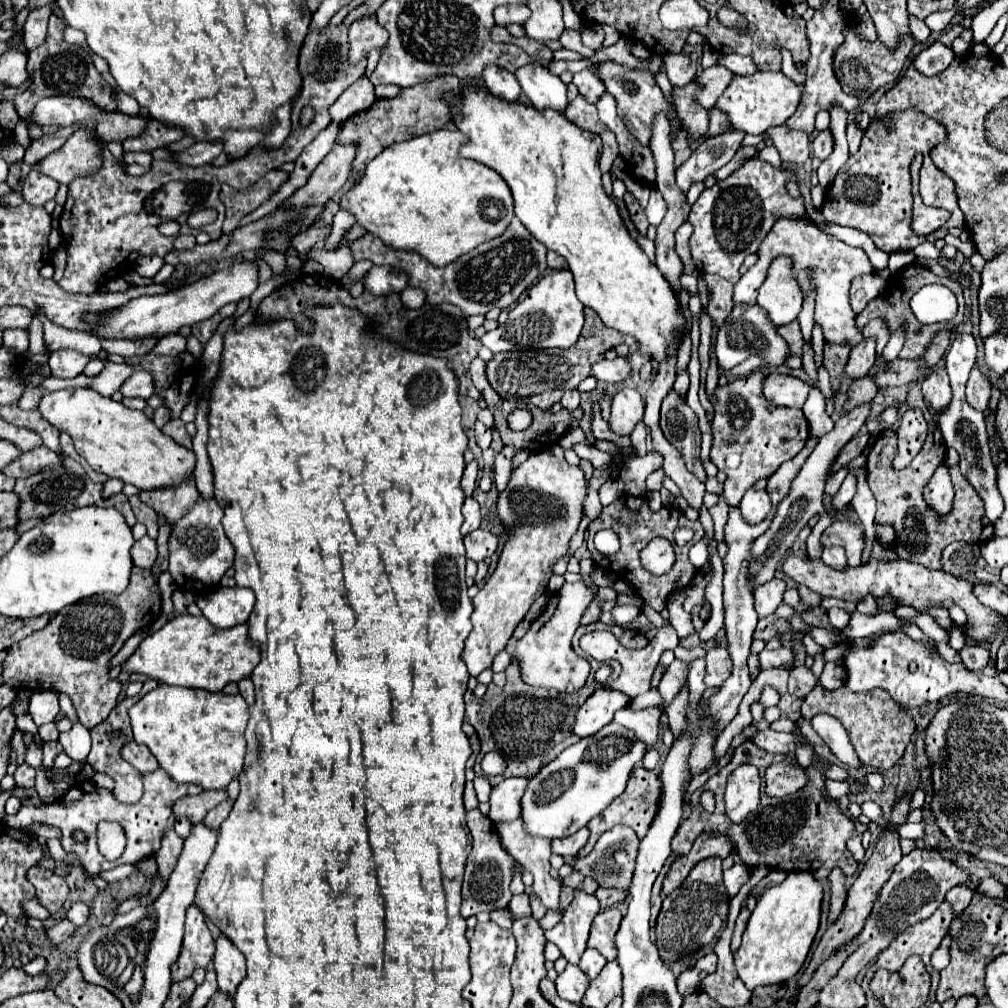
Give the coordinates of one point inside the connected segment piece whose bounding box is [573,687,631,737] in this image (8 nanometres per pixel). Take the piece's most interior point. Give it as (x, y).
(598, 710)

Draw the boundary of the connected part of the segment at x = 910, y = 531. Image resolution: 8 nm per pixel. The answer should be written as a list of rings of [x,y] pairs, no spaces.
[[[917,457],[913,459],[911,467],[907,471],[901,471],[897,473],[895,477],[869,477],[871,479],[871,489],[873,489],[873,495],[877,499],[877,517],[875,517],[875,523],[877,525],[891,525],[895,529],[895,543],[893,543],[893,551],[899,555],[899,559],[905,559],[905,561],[913,561],[913,563],[919,563],[923,567],[931,567],[931,569],[939,569],[939,557],[941,557],[941,551],[953,543],[953,541],[967,541],[967,543],[981,543],[981,541],[987,541],[989,537],[985,537],[985,515],[983,519],[979,517],[977,521],[977,501],[981,503],[981,499],[977,499],[977,493],[965,483],[965,477],[961,475],[959,467],[957,465],[951,465],[949,467],[949,473],[951,476],[953,487],[955,487],[955,501],[953,501],[953,507],[947,515],[939,515],[935,513],[923,499],[921,495],[921,489],[917,489]]]

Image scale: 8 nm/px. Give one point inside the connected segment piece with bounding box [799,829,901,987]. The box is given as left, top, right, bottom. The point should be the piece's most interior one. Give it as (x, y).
(886, 855)

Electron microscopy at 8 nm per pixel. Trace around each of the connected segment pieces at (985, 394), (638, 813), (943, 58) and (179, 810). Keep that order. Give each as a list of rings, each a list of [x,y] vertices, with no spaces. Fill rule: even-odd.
[[[975,363],[971,377],[967,381],[967,401],[971,403],[973,409],[983,411],[989,403],[991,397],[991,385],[989,385],[989,375],[981,371],[979,363]]]
[[[641,765],[633,767],[631,775],[629,775],[629,781],[627,781],[627,789],[623,791],[621,797],[617,797],[605,811],[601,811],[601,815],[597,815],[597,819],[591,819],[589,823],[589,831],[591,831],[591,837],[587,841],[587,845],[579,851],[579,857],[585,857],[593,845],[595,845],[595,825],[627,825],[631,827],[639,839],[645,837],[645,831],[649,829],[649,823],[653,821],[653,815],[657,811],[657,791],[661,791],[661,783],[657,783],[657,773],[655,771],[645,771]]]
[[[935,41],[933,45],[929,45],[927,49],[923,49],[917,59],[915,59],[915,67],[923,73],[923,75],[937,75],[941,71],[945,71],[949,67],[949,63],[955,59],[955,53],[951,47]]]
[[[203,791],[198,795],[181,797],[175,805],[173,805],[173,813],[179,817],[187,817],[193,825],[203,821],[203,817],[207,815],[209,809],[213,809],[215,805],[219,805],[221,801],[227,799],[227,791]]]

